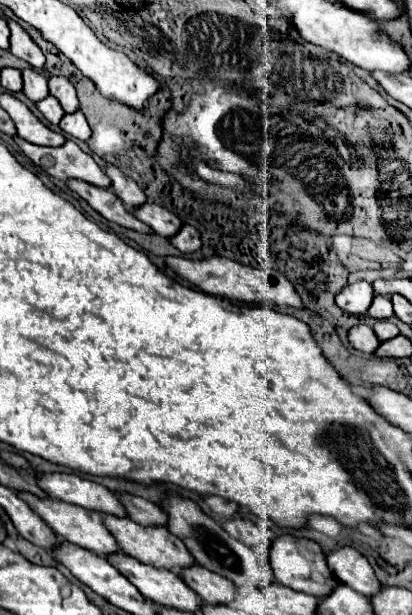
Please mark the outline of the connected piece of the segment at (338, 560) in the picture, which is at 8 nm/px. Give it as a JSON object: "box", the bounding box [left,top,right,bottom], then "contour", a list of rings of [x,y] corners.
{"box":[326,547,380,597],"contour":[[[338,547],[326,555],[326,561],[332,575],[354,591],[372,597],[380,589],[380,581],[376,579],[370,563],[354,547]]]}

